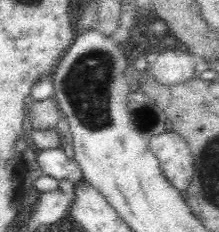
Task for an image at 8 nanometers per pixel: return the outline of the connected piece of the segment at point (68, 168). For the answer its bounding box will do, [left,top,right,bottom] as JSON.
[36,149,87,187]

